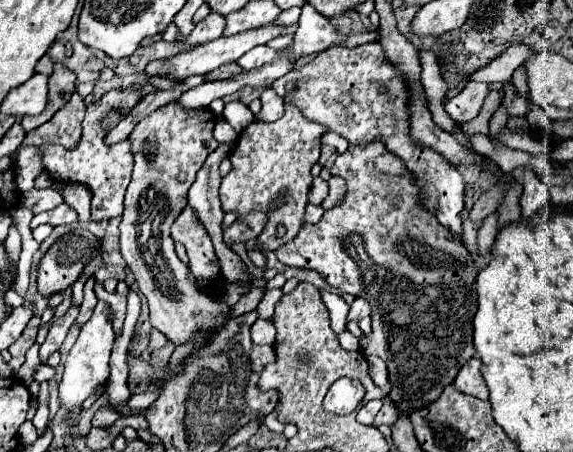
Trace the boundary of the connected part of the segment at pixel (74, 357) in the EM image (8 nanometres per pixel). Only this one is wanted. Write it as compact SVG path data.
M99 301L91 319L81 327L81 333L71 347L71 351L65 357L65 371L63 379L59 383L59 405L63 405L69 413L79 409L87 397L91 397L103 383L109 379L109 359L111 359L111 347L113 347L115 335L111 327L111 313L109 305L105 301Z

